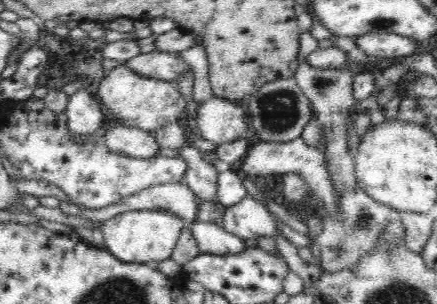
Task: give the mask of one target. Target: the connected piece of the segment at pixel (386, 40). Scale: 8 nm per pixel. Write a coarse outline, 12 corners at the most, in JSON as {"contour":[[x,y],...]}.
{"contour":[[386,30],[354,39],[379,58],[412,55],[420,42]]}

